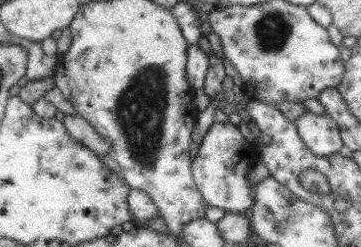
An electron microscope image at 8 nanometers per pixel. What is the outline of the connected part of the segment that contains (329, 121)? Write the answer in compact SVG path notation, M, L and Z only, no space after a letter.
M311 111L299 115L293 120L299 136L303 138L306 146L313 154L325 157L337 154L343 142L339 135L339 126L333 118L326 113L323 115L315 114Z

